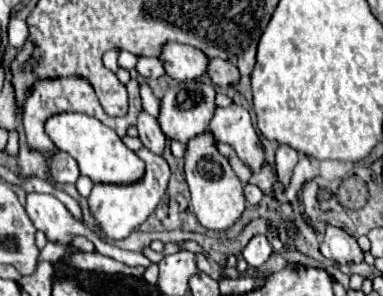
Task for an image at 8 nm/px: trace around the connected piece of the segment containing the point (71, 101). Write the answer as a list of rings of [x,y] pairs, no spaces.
[[[76,76],[52,78],[52,80],[50,78],[40,78],[40,82],[34,82],[32,84],[32,90],[28,90],[28,98],[24,98],[24,110],[22,110],[22,124],[24,124],[24,132],[26,132],[26,138],[28,138],[30,148],[36,150],[36,152],[42,152],[42,150],[56,152],[54,144],[50,142],[48,134],[44,132],[44,120],[48,116],[60,114],[60,112],[84,112],[84,114],[90,114],[90,116],[98,118],[102,124],[106,124],[108,128],[112,128],[120,138],[126,136],[128,126],[132,126],[136,122],[136,116],[142,110],[140,94],[138,94],[138,80],[136,78],[130,78],[130,82],[126,84],[126,88],[128,88],[128,100],[130,100],[128,114],[124,118],[112,118],[112,116],[108,116],[102,110],[92,84],[90,82],[84,82],[84,78],[76,78]]]

